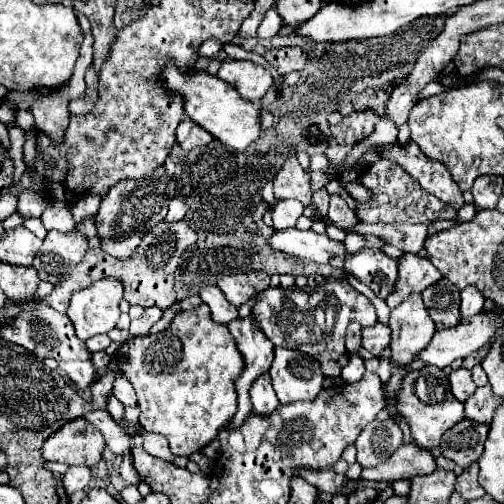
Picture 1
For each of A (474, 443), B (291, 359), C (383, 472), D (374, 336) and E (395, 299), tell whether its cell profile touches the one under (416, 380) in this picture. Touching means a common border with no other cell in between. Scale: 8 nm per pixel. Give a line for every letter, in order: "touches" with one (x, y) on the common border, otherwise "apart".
A: touches (449, 429)
B: apart
C: touches (420, 444)
D: apart
E: apart

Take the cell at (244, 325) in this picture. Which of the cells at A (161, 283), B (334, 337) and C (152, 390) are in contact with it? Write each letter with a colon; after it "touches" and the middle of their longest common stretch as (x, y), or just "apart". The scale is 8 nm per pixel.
A: apart
B: touches (262, 332)
C: touches (238, 374)

